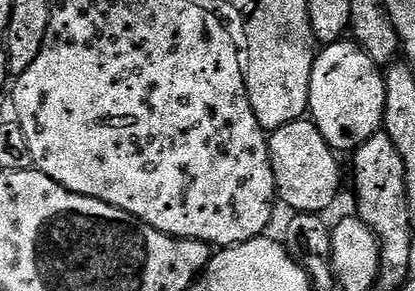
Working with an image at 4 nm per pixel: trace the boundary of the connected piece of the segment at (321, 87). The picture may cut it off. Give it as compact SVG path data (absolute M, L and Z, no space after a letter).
M343 38L337 44L325 45L315 55L308 116L320 134L324 134L331 148L350 154L368 142L368 138L382 128L385 105L386 78L383 69L368 58L361 46Z

